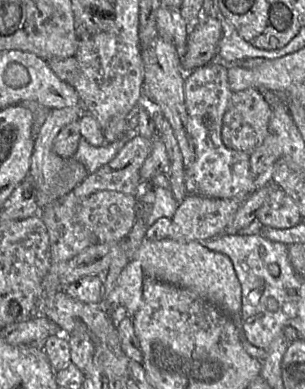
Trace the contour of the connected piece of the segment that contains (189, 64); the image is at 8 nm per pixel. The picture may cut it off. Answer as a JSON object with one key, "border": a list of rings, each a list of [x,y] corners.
{"border":[[[199,18],[191,25],[185,52],[181,57],[184,72],[189,72],[213,61],[218,54],[222,26],[217,18]]]}

